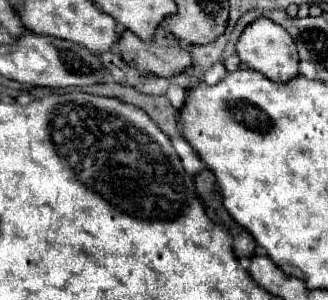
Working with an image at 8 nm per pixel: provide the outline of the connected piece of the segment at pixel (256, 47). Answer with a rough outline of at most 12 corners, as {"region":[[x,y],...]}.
{"region":[[259,18],[243,30],[237,54],[273,82],[299,76],[295,40]]}

